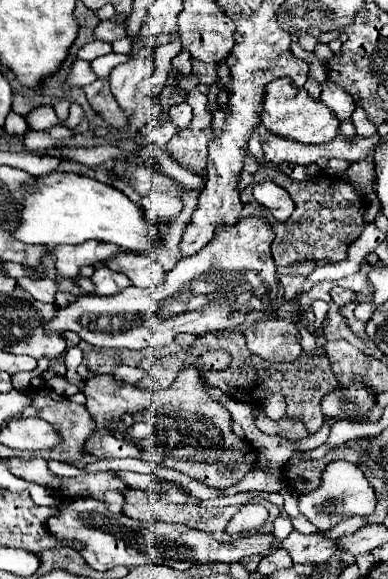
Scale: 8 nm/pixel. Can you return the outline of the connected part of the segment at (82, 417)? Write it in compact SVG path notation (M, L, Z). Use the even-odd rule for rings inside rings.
M48 386L32 390L32 400L34 400L34 404L32 404L28 410L24 410L22 416L36 416L36 418L48 420L48 422L50 422L54 428L58 428L58 432L64 436L64 442L62 442L58 448L54 448L54 450L50 450L50 452L40 452L40 458L44 458L46 462L48 462L48 460L58 460L58 462L66 462L66 464L80 462L80 460L86 456L86 452L84 452L84 442L88 440L88 436L90 436L92 430L96 428L96 422L94 422L94 418L88 414L86 406L76 404L76 402L72 402L70 398L62 396L62 394L56 394L56 392L54 392L52 388L48 388Z

